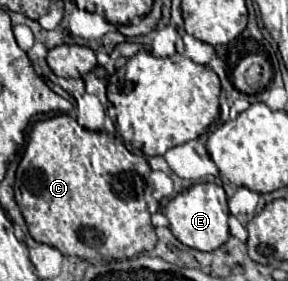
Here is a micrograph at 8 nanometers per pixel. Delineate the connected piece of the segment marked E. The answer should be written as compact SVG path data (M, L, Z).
M204 182L204 184L194 184L188 190L176 194L164 208L166 218L170 220L170 230L172 234L186 246L202 250L202 252L210 252L220 248L230 232L228 232L228 200L226 200L226 192L222 186L214 184L214 182Z

